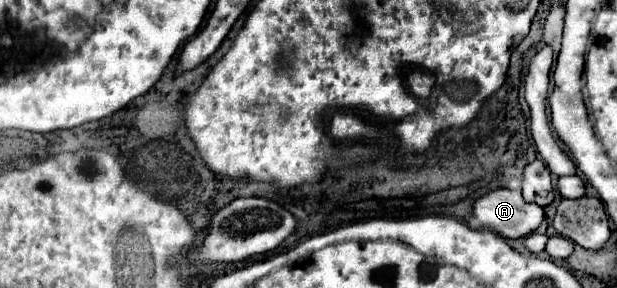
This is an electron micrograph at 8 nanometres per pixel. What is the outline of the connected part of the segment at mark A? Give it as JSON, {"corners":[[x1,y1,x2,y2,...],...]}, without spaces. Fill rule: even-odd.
{"corners":[[498,188,474,202,472,214,478,224,504,238,524,238,544,220,544,210,522,198,520,190]]}

